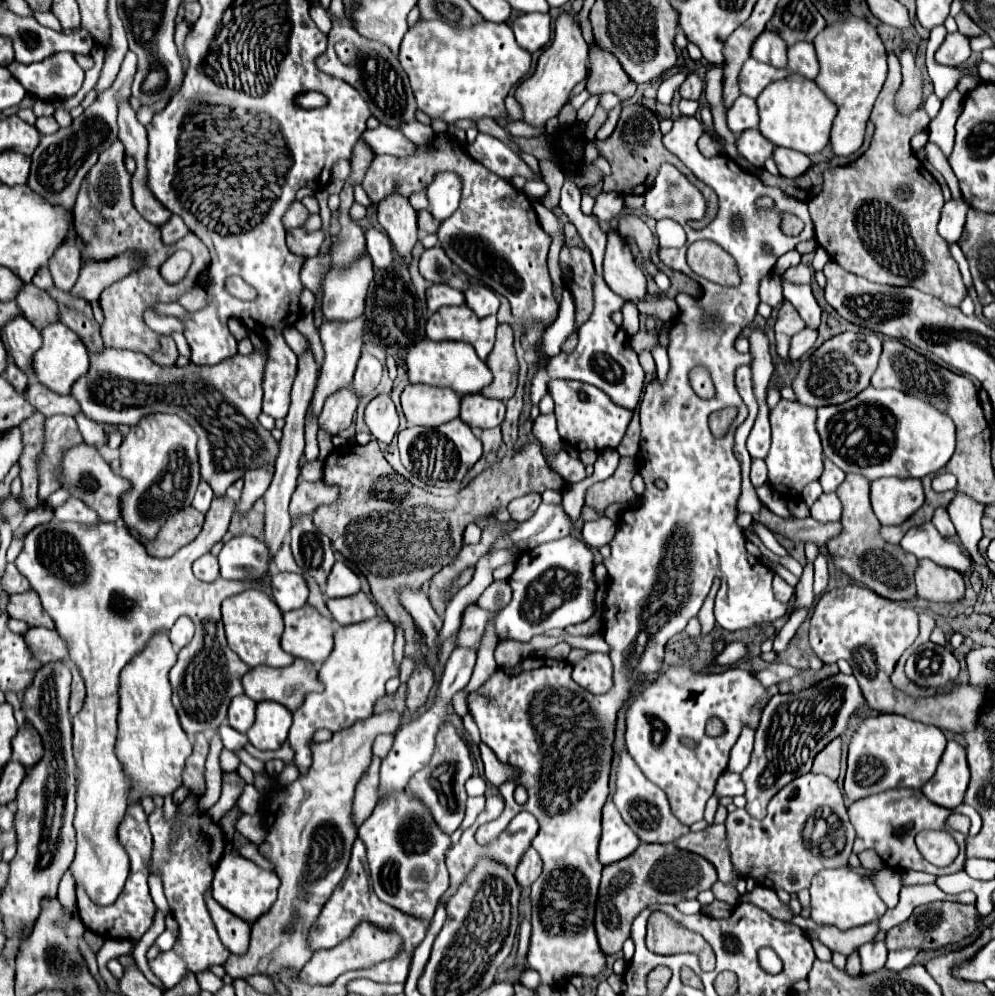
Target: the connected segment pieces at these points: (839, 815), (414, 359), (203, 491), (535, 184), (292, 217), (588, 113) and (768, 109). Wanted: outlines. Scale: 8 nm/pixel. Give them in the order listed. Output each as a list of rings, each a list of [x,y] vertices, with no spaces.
[[[811,772],[799,776],[797,780],[789,782],[781,792],[777,792],[769,802],[767,816],[763,820],[755,820],[753,816],[747,814],[745,808],[737,808],[727,816],[725,826],[727,826],[731,862],[741,872],[741,876],[755,878],[761,886],[771,890],[783,888],[789,894],[809,888],[811,878],[819,870],[845,866],[855,840],[855,830],[847,818],[847,808],[837,782],[825,774],[811,774]]]
[[[429,338],[417,342],[415,346],[409,348],[405,356],[407,364],[407,376],[411,384],[429,384],[429,386],[449,386],[463,394],[475,394],[481,392],[491,382],[491,372],[483,360],[475,356],[475,350],[467,342],[433,342]]]
[[[199,482],[199,488],[197,488],[197,494],[195,494],[195,498],[193,498],[193,508],[197,508],[199,512],[207,512],[209,510],[209,504],[211,504],[211,500],[213,500],[213,490],[209,488],[209,484],[207,482]]]
[[[529,180],[525,186],[523,186],[523,192],[533,200],[533,198],[541,198],[545,192],[547,192],[547,184],[545,182],[539,182],[539,180]]]
[[[293,202],[293,204],[287,208],[285,216],[283,216],[283,224],[285,224],[287,230],[293,230],[293,228],[299,228],[301,222],[307,220],[307,216],[309,216],[307,208],[305,208],[301,202]]]
[[[591,96],[583,106],[581,106],[581,110],[579,110],[579,120],[581,122],[589,122],[589,118],[593,116],[593,112],[595,112],[595,108],[597,108],[597,102],[599,102],[599,96]]]
[[[789,74],[783,80],[769,84],[757,98],[761,134],[775,146],[799,150],[803,154],[817,154],[829,144],[829,132],[837,114],[837,106],[819,90],[813,80]]]

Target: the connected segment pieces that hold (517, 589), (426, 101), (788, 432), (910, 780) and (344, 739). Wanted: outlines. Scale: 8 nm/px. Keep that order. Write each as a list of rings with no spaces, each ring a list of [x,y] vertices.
[[[573,536],[545,542],[533,550],[523,552],[517,558],[517,568],[511,574],[509,584],[513,588],[513,598],[505,608],[497,612],[489,612],[477,604],[469,604],[465,608],[455,646],[479,650],[487,622],[493,622],[499,642],[509,638],[529,642],[533,636],[545,634],[547,630],[581,624],[595,612],[597,586],[593,582],[593,554],[585,542]]]
[[[419,20],[413,28],[407,30],[401,42],[399,60],[411,80],[417,106],[431,118],[441,118],[449,124],[453,124],[459,118],[469,118],[469,120],[479,120],[483,116],[495,120],[505,118],[505,96],[523,76],[527,76],[531,68],[531,54],[517,44],[511,26],[485,22],[485,20],[475,24],[473,28],[453,28],[441,20],[429,20],[429,22]]]
[[[781,400],[775,410],[769,414],[773,442],[765,464],[769,468],[769,484],[783,496],[801,498],[801,490],[807,482],[817,480],[823,472],[823,448],[821,438],[817,436],[817,410],[801,402]]]
[[[899,714],[865,718],[849,744],[845,794],[851,802],[891,788],[923,788],[937,770],[945,750],[945,736],[937,726],[927,726]]]
[[[399,712],[373,714],[369,720],[335,732],[327,742],[313,742],[312,764],[307,774],[287,784],[287,788],[269,794],[265,806],[267,838],[259,850],[277,868],[277,876],[281,878],[279,898],[271,910],[253,924],[247,954],[231,954],[223,964],[231,978],[245,978],[251,974],[275,976],[279,968],[285,966],[301,970],[311,958],[305,942],[307,932],[333,888],[341,882],[349,864],[353,840],[357,838],[357,826],[353,822],[355,786],[371,764],[371,744],[375,736],[395,734],[399,724]]]

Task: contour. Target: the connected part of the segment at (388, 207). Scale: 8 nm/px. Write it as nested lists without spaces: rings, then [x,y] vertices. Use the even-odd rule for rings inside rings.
[[[393,194],[377,206],[377,218],[387,232],[395,252],[403,260],[411,260],[411,252],[417,244],[417,212],[409,200]]]

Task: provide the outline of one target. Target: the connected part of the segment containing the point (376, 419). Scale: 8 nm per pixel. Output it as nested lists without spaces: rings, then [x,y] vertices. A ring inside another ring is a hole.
[[[377,394],[365,408],[365,424],[375,440],[389,444],[399,428],[399,414],[391,394]]]

